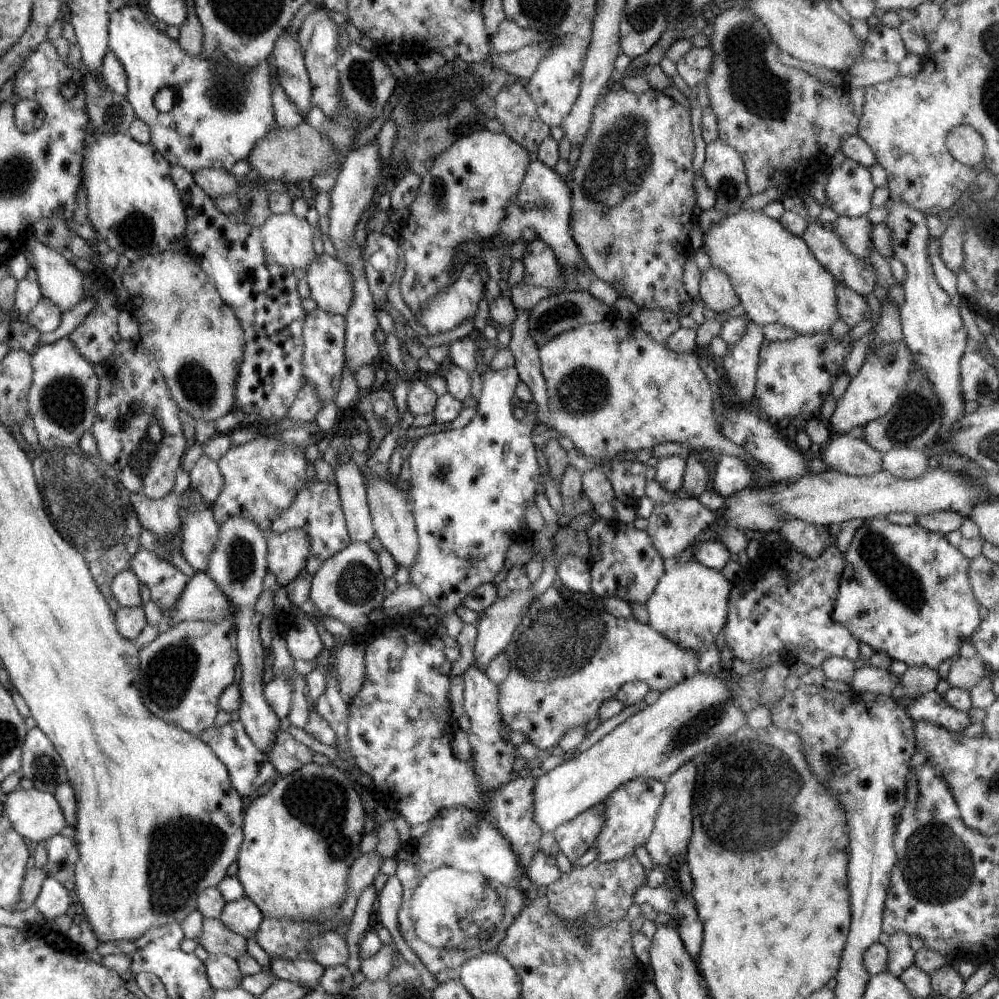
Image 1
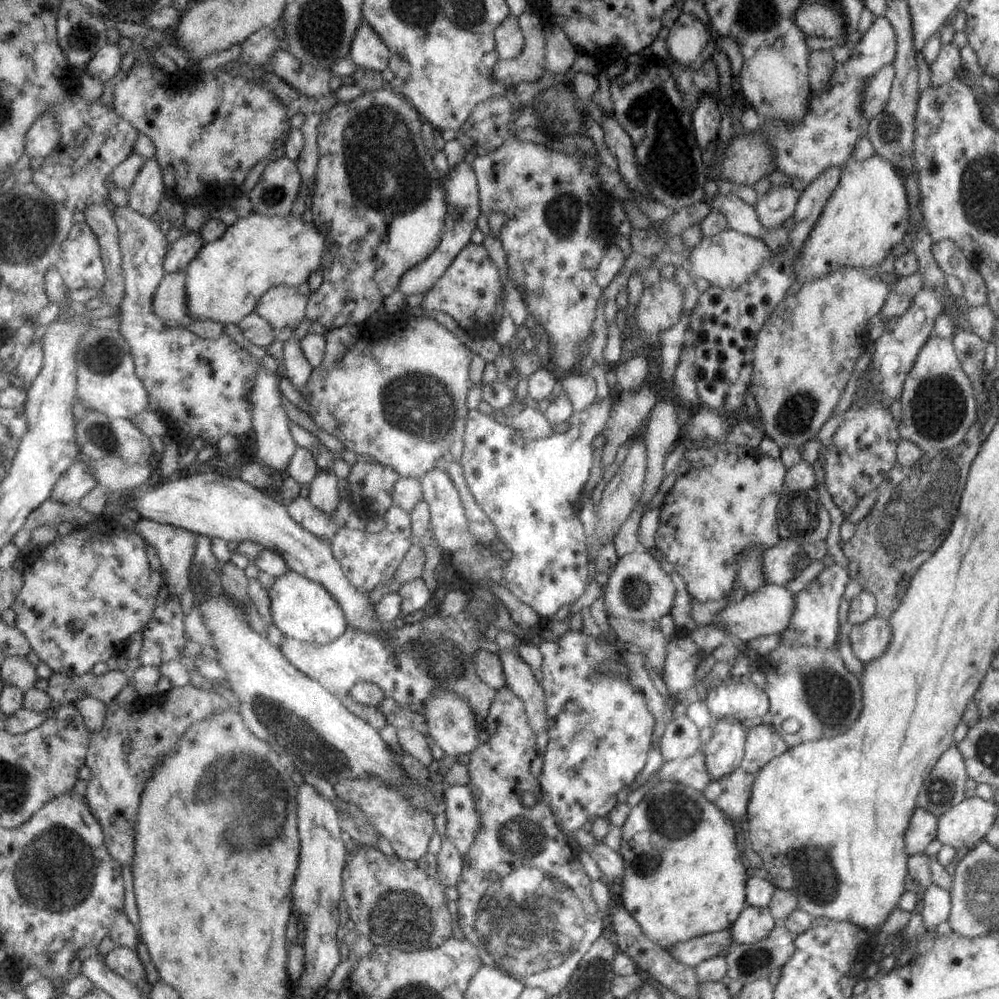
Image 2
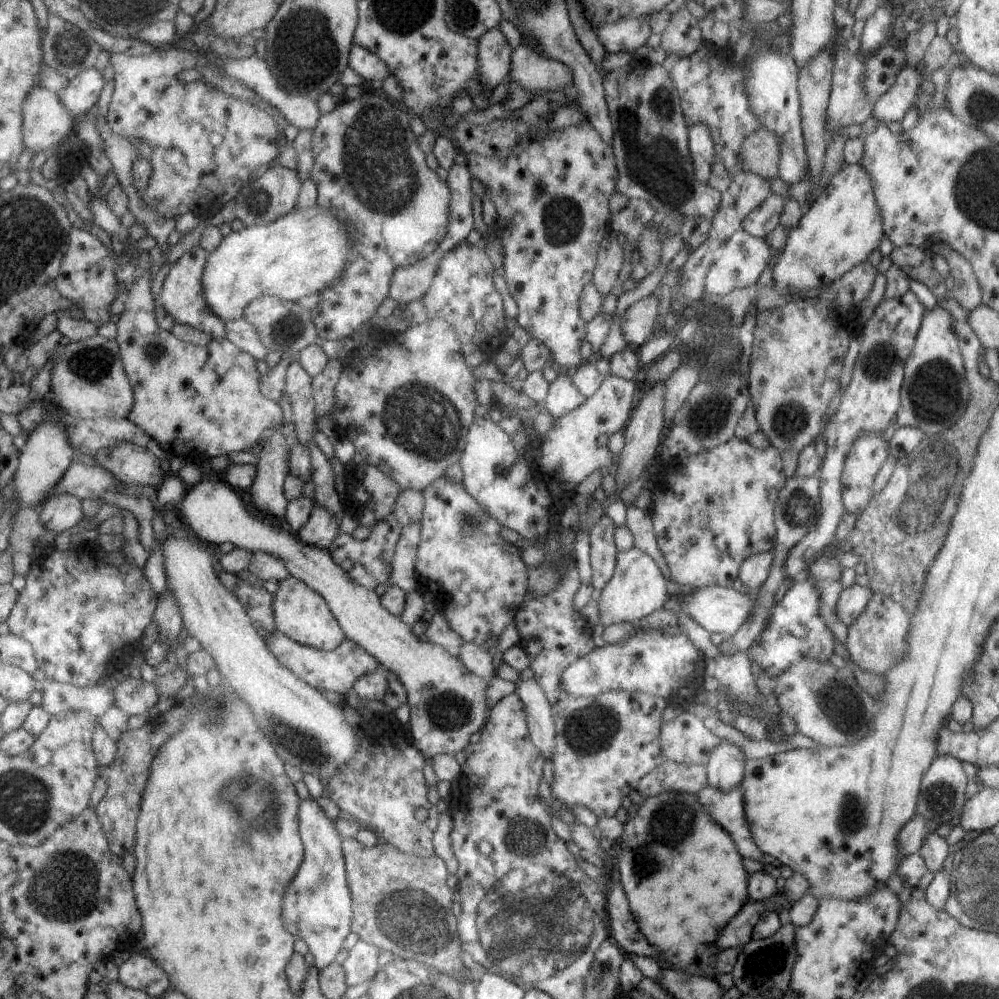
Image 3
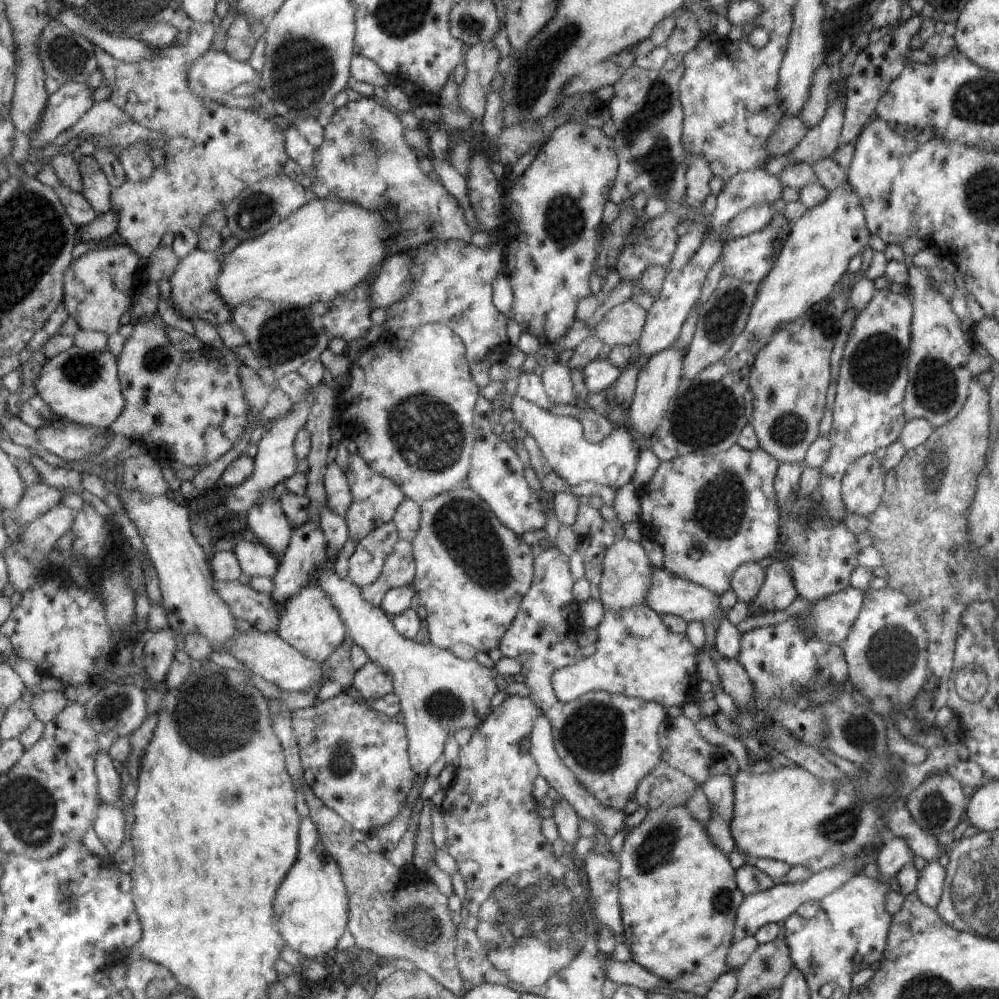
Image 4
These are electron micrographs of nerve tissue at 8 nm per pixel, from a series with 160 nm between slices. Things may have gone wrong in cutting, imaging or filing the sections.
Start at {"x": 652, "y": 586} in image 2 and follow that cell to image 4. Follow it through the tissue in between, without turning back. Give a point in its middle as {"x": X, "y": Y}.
{"x": 628, "y": 576}

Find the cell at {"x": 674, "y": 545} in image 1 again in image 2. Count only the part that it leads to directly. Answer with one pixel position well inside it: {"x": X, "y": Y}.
{"x": 302, "y": 510}

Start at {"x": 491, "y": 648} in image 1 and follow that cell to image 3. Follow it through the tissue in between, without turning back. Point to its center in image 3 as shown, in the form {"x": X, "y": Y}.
{"x": 542, "y": 721}

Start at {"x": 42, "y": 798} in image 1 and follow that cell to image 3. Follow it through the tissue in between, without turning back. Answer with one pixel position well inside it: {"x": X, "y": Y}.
{"x": 989, "y": 805}

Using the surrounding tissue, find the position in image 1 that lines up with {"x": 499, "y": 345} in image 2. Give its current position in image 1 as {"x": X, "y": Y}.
{"x": 501, "y": 343}

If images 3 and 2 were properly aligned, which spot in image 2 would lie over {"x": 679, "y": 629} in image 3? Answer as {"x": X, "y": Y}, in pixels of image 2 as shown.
{"x": 676, "y": 634}

